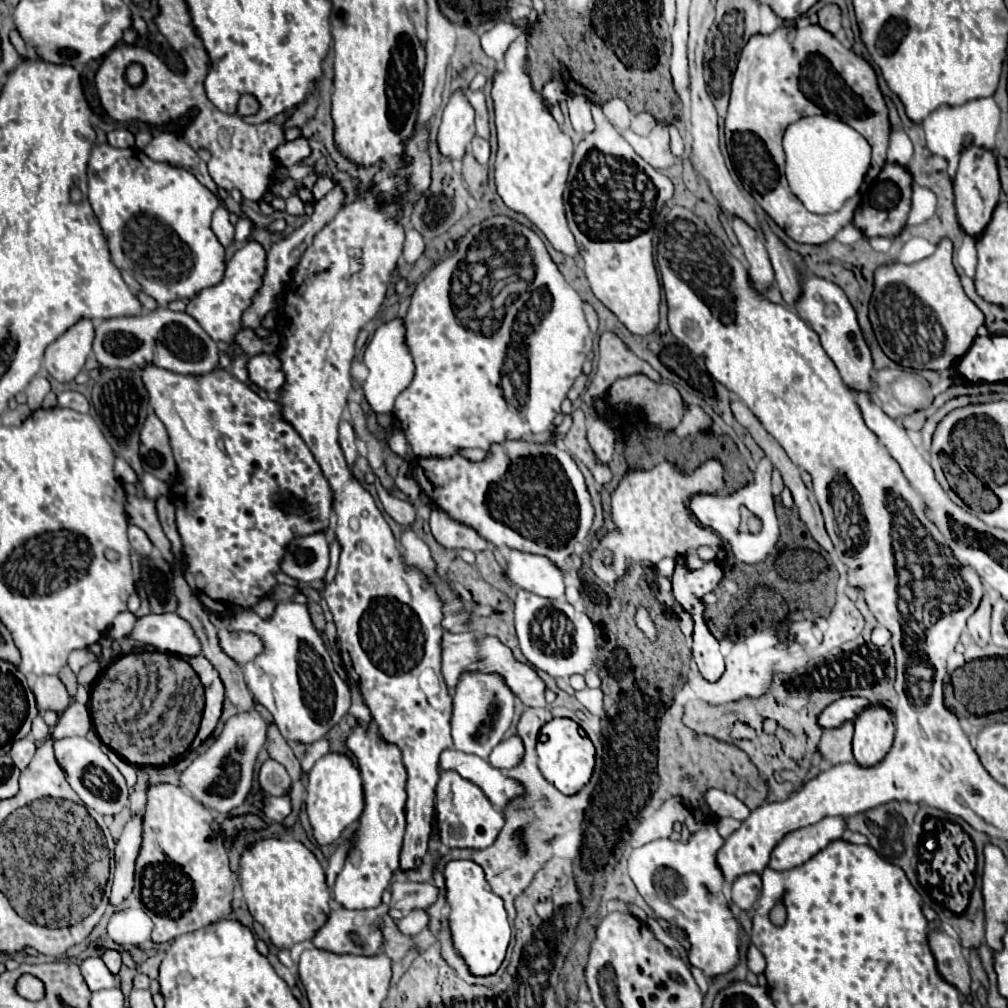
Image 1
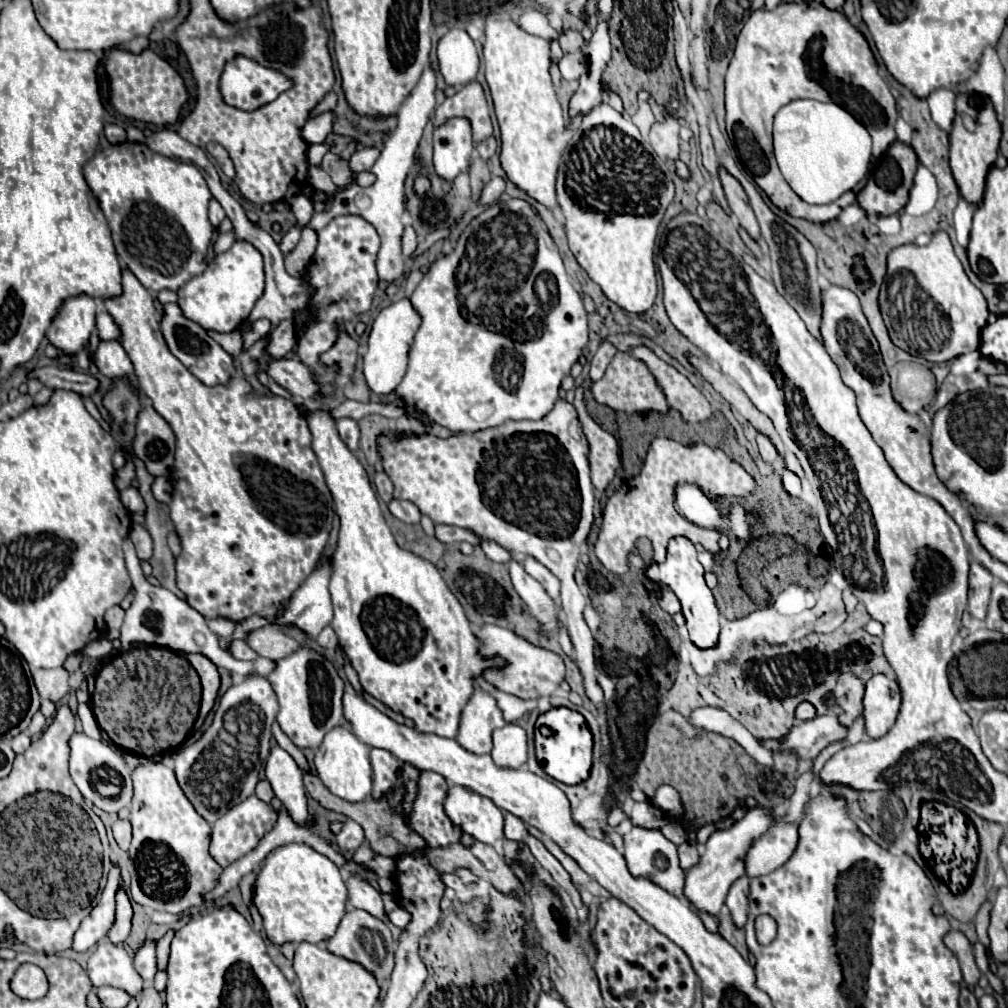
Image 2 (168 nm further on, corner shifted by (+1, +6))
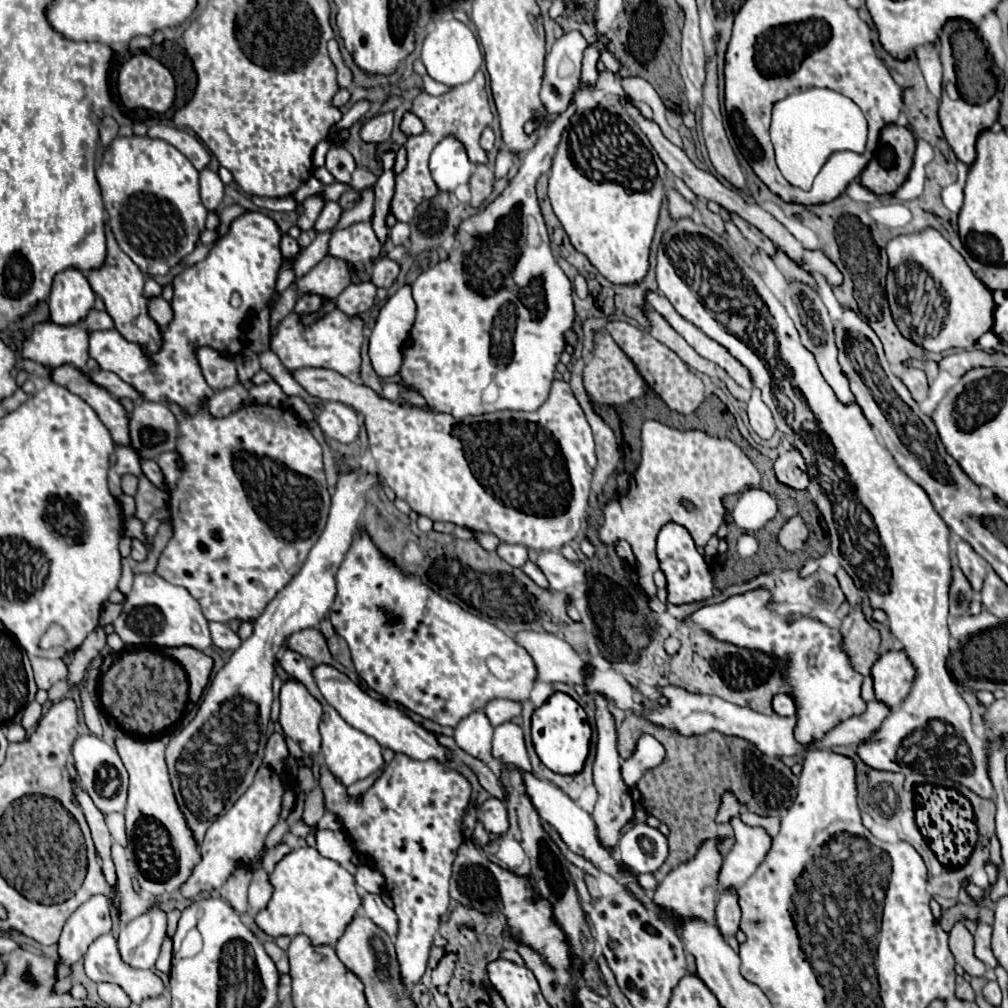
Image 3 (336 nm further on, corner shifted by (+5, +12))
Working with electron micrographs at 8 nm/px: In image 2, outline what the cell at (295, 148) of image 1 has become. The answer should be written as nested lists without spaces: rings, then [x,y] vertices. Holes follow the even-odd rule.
[[[323,112],[319,116],[313,116],[303,128],[303,138],[309,144],[325,142],[325,138],[331,134],[331,126],[333,126],[333,112]]]

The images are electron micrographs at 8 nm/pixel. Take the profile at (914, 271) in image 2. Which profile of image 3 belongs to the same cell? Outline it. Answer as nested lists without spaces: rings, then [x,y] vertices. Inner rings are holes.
[[[935,228],[893,238],[887,244],[887,256],[887,300],[897,328],[907,340],[913,340],[927,352],[945,352],[951,348],[969,350],[981,334],[991,330],[995,308],[991,292],[975,278],[963,256]],[[923,270],[933,280],[941,298],[923,298]]]

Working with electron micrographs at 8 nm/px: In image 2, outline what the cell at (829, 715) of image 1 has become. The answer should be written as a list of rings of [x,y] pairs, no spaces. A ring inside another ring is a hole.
[[[801,702],[801,704],[795,708],[795,718],[797,718],[797,720],[809,720],[809,718],[815,718],[815,708],[813,708],[813,704]]]

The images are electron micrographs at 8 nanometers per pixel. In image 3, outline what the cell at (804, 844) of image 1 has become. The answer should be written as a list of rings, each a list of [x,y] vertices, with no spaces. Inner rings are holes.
[[[737,816],[731,818],[729,824],[735,832],[735,844],[725,856],[723,868],[719,872],[719,882],[723,888],[737,888],[761,866],[761,860],[765,860],[769,854],[773,838],[765,828],[747,826]]]

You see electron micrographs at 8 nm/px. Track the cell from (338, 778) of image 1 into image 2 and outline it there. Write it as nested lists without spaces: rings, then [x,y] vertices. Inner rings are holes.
[[[335,726],[323,738],[323,744],[315,750],[315,768],[321,782],[339,798],[347,802],[361,802],[371,794],[373,768],[369,760],[371,748],[363,744],[347,726]]]

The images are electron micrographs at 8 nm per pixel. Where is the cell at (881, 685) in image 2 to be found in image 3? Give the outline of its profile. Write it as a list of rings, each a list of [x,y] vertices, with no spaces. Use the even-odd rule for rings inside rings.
[[[885,652],[871,668],[875,700],[887,708],[897,708],[909,694],[915,668],[905,652]]]

